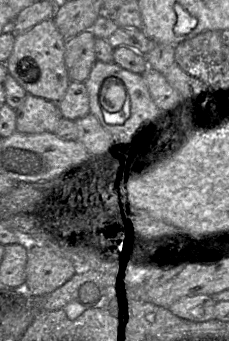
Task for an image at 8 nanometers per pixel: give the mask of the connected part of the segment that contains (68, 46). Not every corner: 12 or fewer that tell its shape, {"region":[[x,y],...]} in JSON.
{"region":[[91,30],[66,39],[70,81],[85,82],[96,61]]}

